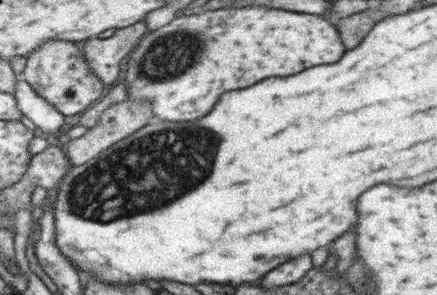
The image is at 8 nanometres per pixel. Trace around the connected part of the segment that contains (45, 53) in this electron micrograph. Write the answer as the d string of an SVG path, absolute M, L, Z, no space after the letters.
M52 39L26 57L24 79L37 96L50 102L64 116L72 116L86 110L102 94L102 88L106 88L102 86L100 78L88 68L84 52L76 48L75 42Z

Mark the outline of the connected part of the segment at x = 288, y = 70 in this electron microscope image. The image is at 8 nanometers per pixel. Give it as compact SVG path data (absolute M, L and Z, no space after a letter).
M232 8L195 11L190 16L174 17L160 29L149 31L130 52L128 68L124 70L124 86L128 100L152 100L155 120L190 122L206 116L220 94L234 88L248 88L270 76L292 76L306 68L332 64L342 58L346 48L335 24L322 15L286 12L274 8Z

